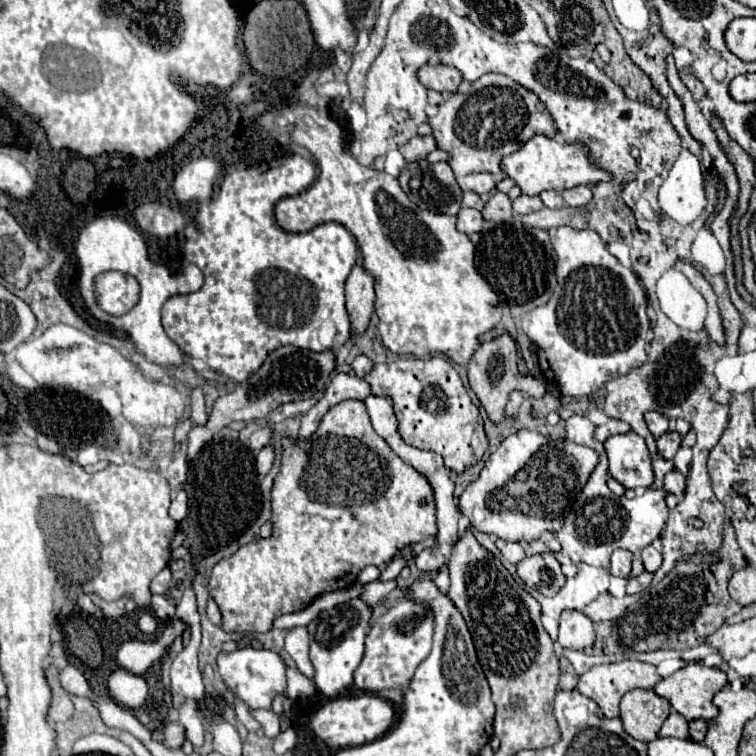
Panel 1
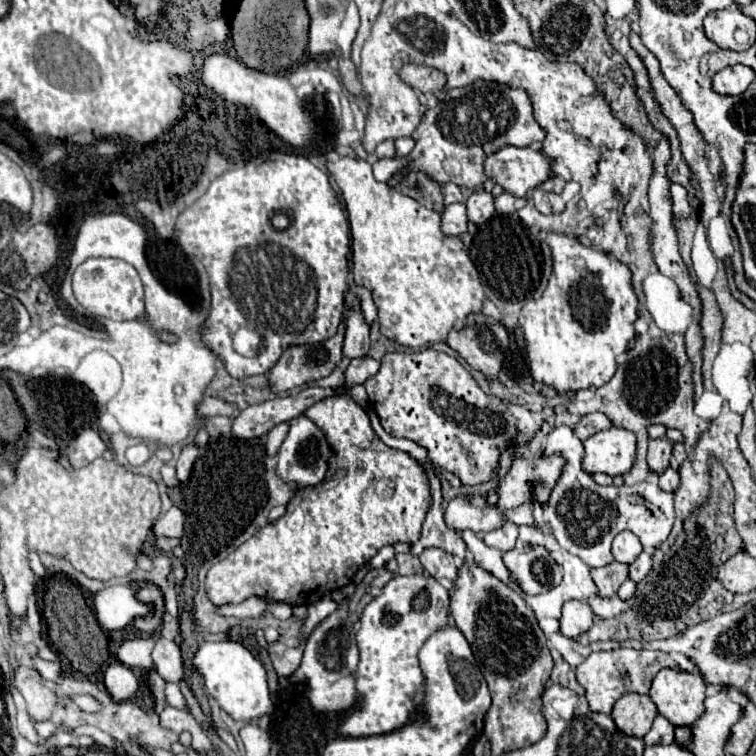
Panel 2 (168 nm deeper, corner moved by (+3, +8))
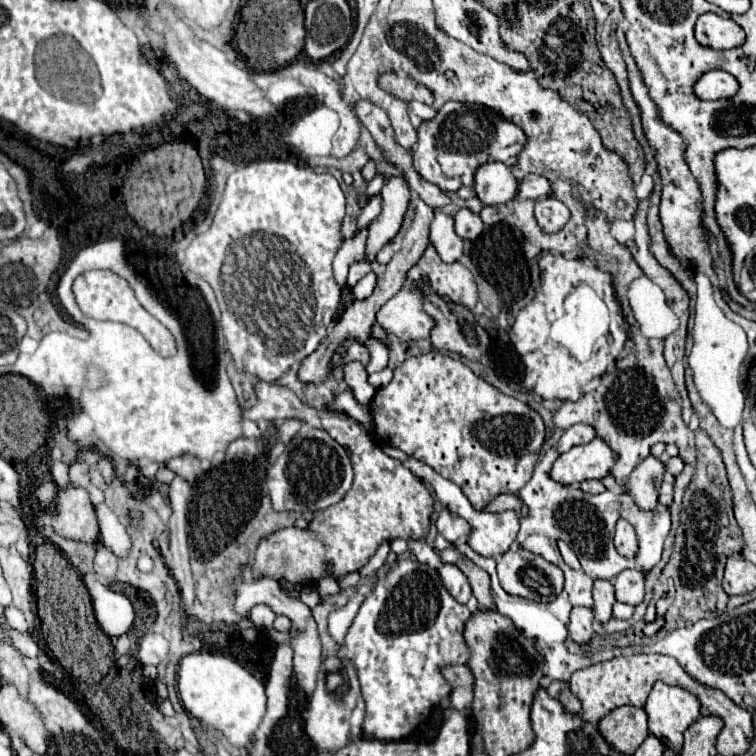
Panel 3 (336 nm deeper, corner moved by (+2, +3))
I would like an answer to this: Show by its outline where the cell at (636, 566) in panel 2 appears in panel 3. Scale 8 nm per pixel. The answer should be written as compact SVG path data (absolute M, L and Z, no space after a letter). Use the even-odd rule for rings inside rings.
M626 569L614 579L614 587L618 601L638 605L644 597L644 573L638 569Z

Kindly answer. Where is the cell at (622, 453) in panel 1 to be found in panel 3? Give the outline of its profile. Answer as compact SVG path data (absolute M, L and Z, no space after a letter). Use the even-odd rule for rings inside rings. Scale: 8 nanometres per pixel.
M594 437L586 445L576 445L568 453L562 453L550 475L558 483L578 485L586 479L604 479L610 475L612 465L616 463L616 451L600 437Z

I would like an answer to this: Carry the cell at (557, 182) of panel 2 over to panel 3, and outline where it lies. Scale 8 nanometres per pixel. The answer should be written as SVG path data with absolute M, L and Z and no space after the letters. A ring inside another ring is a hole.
M524 175L520 179L518 195L522 199L538 199L552 193L552 183L542 175Z

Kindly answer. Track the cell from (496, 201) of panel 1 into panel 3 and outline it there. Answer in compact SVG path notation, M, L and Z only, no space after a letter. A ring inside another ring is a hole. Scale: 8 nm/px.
M460 209L456 215L454 215L454 221L456 221L456 233L462 237L462 239L476 239L482 229L484 229L484 223L480 219L480 215L472 213L470 209Z

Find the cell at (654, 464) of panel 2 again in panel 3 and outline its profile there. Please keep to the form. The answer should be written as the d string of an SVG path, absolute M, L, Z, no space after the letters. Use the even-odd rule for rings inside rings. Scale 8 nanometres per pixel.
M648 455L628 477L628 493L634 497L640 509L656 509L658 507L658 491L664 479L664 463Z

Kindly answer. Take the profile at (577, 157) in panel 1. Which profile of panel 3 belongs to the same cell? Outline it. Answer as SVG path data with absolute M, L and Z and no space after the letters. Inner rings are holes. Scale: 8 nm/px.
M502 161L484 163L474 177L474 189L484 205L502 205L516 197L520 179L514 175L514 167Z

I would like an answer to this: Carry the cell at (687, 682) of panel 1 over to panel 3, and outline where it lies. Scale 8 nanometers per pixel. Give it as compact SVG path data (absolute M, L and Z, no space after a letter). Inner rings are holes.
M656 681L644 709L648 713L650 733L680 753L684 745L684 731L700 717L702 705L694 693Z

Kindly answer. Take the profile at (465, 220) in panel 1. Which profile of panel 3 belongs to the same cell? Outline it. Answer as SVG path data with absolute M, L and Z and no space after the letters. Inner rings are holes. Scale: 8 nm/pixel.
M438 211L430 225L430 243L436 247L438 255L446 263L454 263L462 257L462 237L456 237L454 217Z

